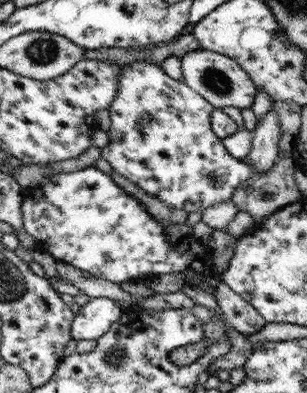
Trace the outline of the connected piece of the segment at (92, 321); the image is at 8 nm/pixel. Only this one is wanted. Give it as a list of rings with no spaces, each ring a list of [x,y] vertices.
[[[91,297],[74,314],[71,325],[71,340],[97,340],[121,315],[118,301],[107,297]]]

